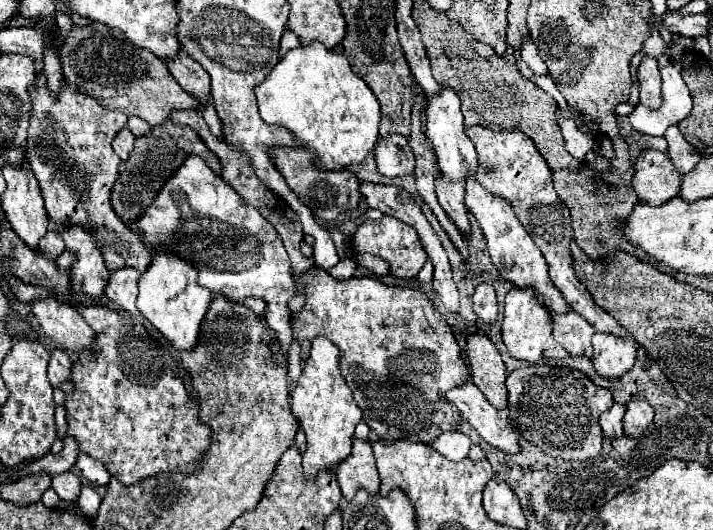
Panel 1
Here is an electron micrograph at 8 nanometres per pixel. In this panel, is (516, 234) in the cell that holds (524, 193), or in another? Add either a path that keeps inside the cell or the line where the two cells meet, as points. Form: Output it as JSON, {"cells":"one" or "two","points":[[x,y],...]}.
{"cells":"two","points":[[485,189],[502,199],[506,199],[510,203],[518,221],[530,234],[530,237],[538,246],[546,261]]}

